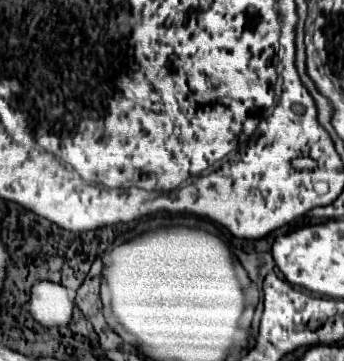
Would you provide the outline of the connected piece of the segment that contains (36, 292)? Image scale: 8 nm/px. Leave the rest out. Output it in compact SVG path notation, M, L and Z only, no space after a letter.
M36 280L30 288L28 310L42 326L66 326L72 316L74 296L58 282Z

